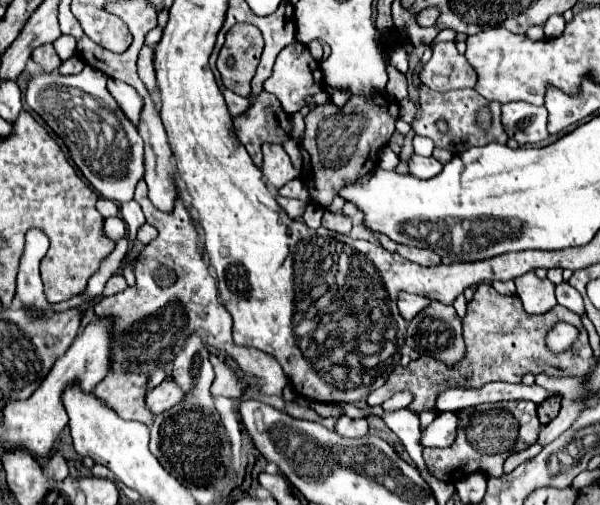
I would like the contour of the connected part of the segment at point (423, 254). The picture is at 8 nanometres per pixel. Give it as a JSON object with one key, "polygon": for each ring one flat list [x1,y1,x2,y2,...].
{"polygon":[[377,234,383,248,387,248,389,252,397,252,399,256,417,262,421,266,437,266,441,262,441,258,431,250,431,248,417,248,417,246,405,246,405,244,397,244,391,238,385,238,383,234]]}

